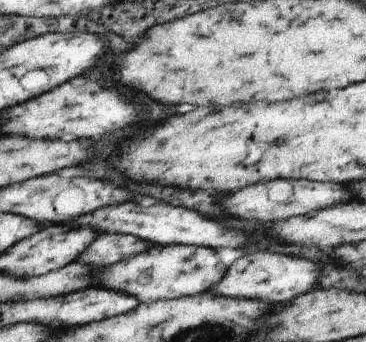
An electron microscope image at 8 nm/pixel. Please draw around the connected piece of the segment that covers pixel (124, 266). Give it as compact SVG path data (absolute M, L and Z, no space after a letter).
M149 245L145 252L96 269L103 288L107 286L111 290L127 292L135 296L139 302L181 298L205 292L213 284L217 284L217 280L221 280L225 272L225 266L217 260L217 252L191 245Z

